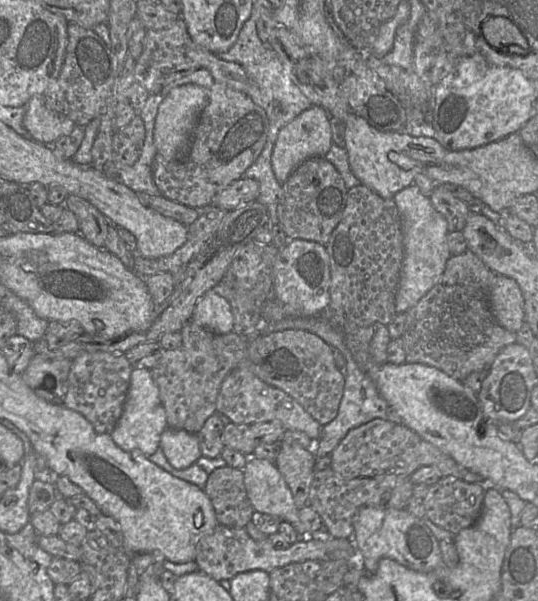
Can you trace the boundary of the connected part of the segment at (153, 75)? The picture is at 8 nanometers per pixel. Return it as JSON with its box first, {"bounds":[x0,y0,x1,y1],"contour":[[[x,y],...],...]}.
{"bounds":[135,18,251,94],"contour":[[[178,18],[170,27],[161,30],[146,30],[143,51],[135,61],[136,82],[150,94],[157,94],[164,87],[186,75],[190,70],[207,69],[215,82],[225,84],[235,90],[249,93],[251,81],[245,69],[238,63],[227,62],[215,53],[196,44],[188,34],[185,22]]]}

